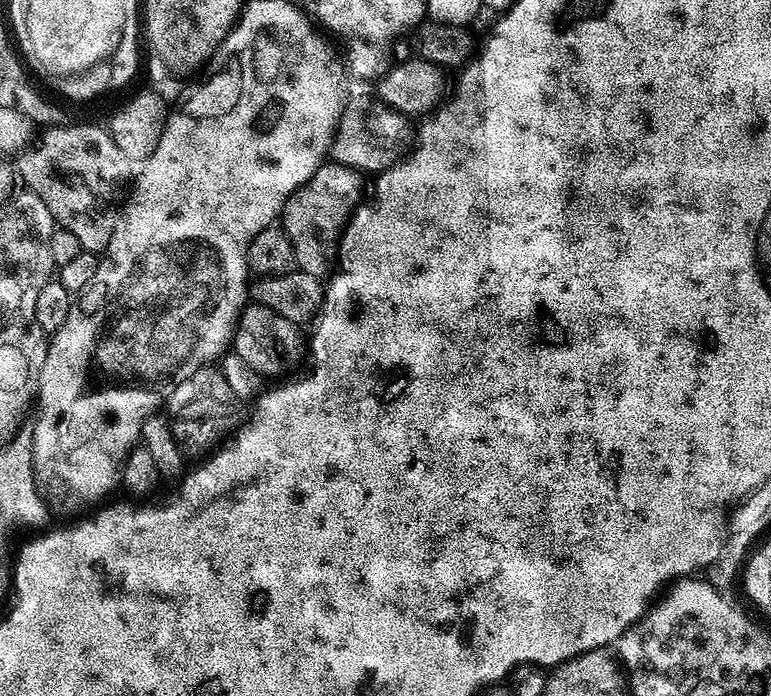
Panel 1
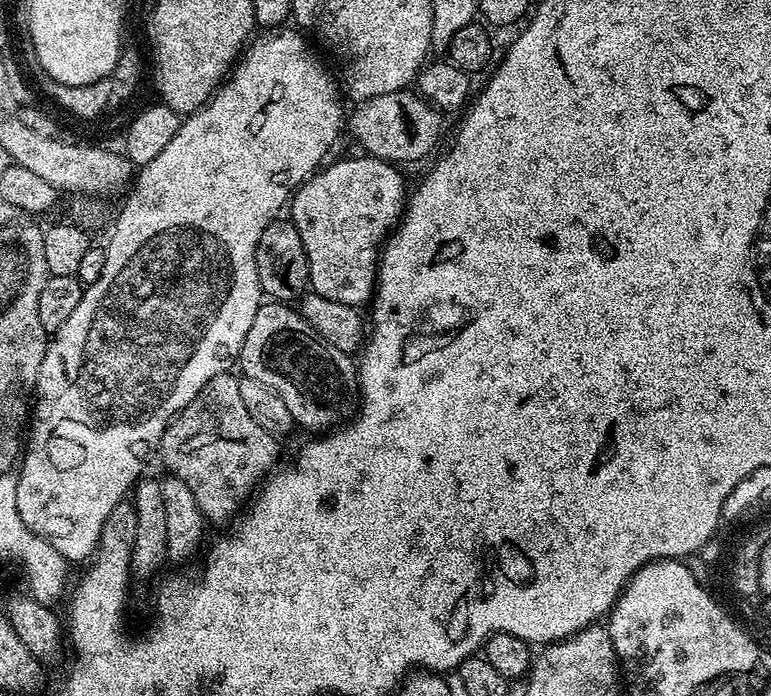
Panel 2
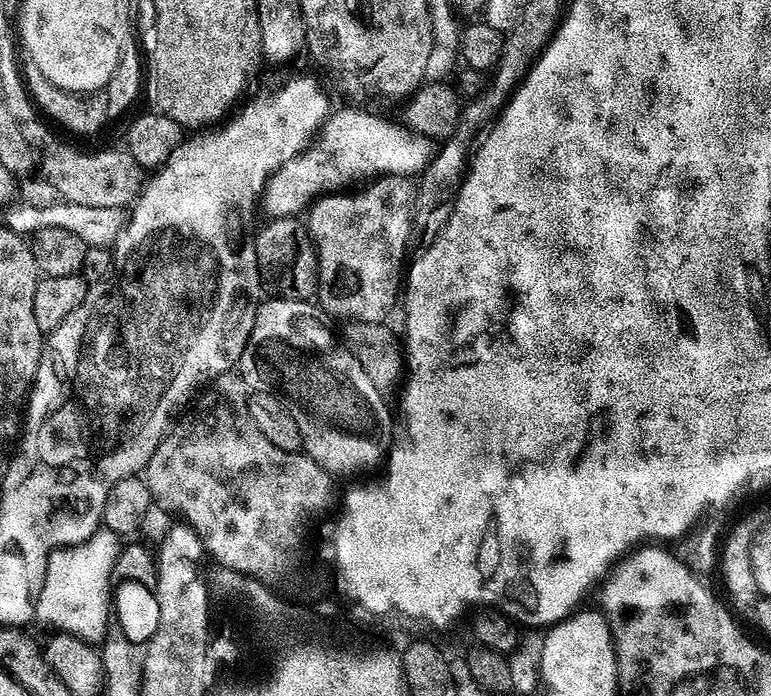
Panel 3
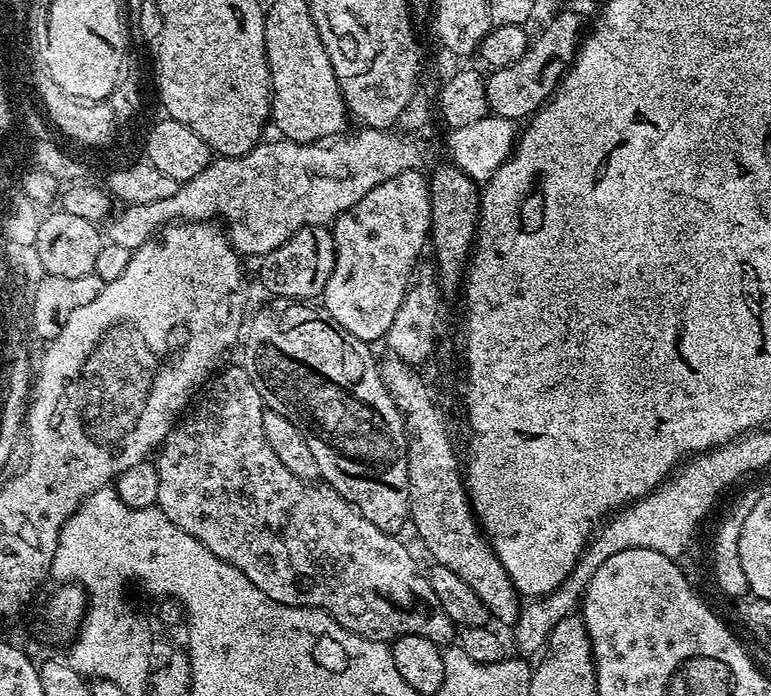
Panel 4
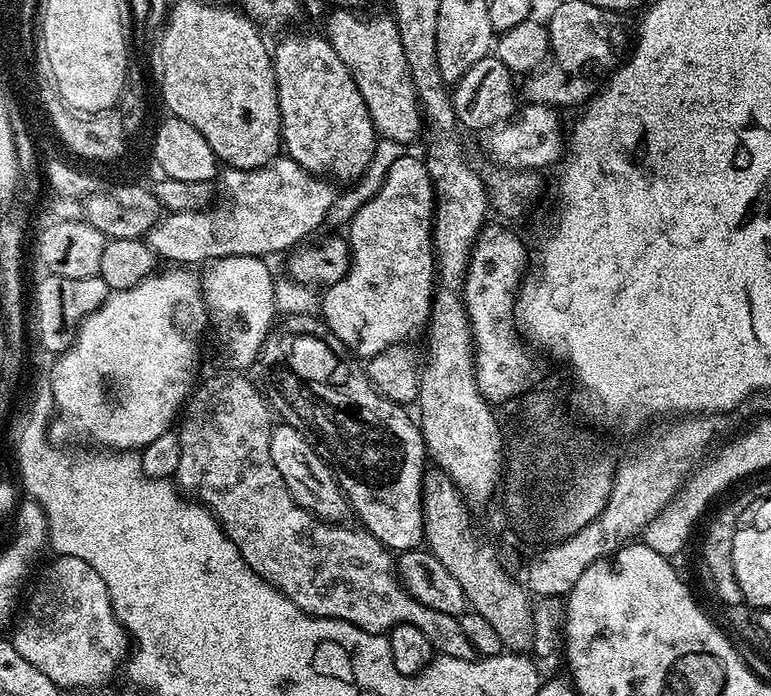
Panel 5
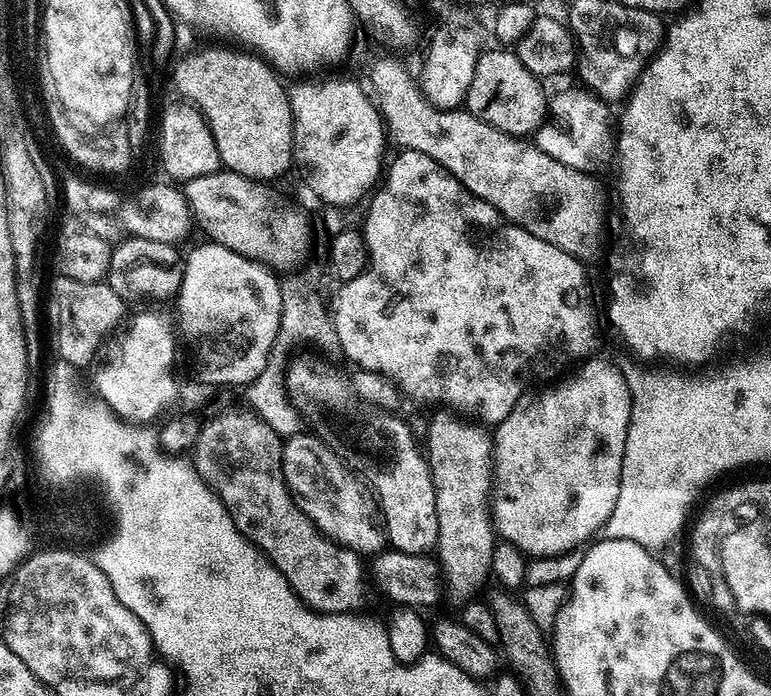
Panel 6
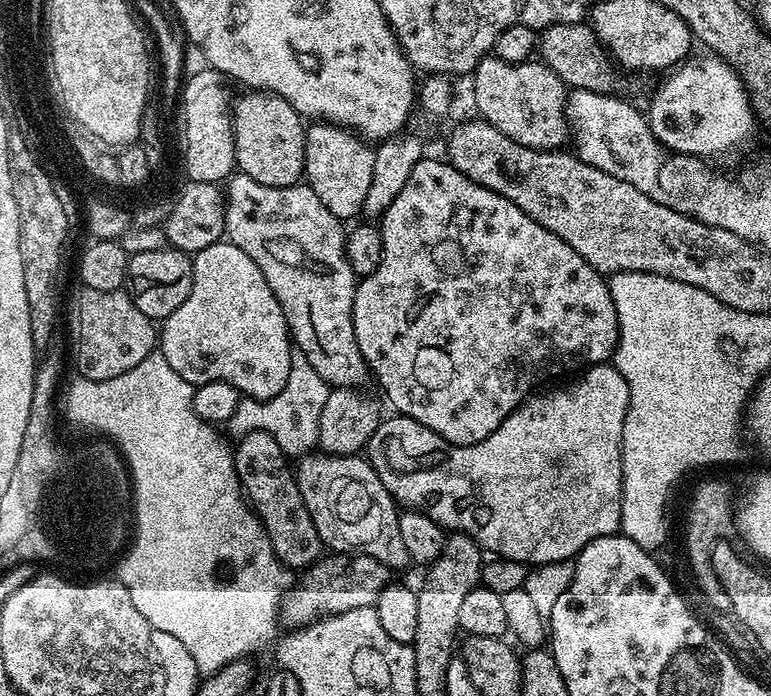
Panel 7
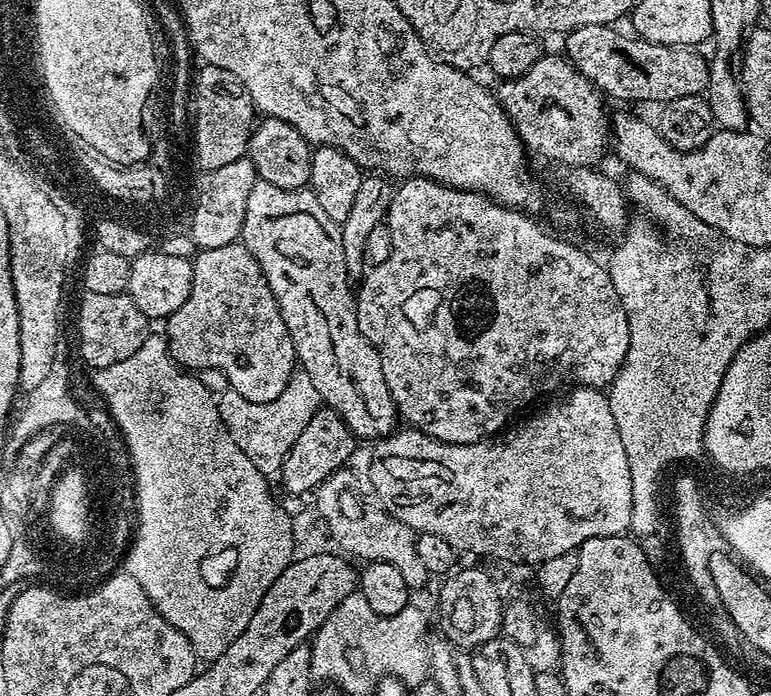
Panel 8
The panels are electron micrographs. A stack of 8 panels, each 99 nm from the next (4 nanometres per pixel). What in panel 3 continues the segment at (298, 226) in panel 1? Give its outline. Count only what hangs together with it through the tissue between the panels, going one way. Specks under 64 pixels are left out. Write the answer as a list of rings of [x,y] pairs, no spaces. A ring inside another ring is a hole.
[[[369,183],[359,189],[361,192],[357,196],[348,196],[352,194],[322,196],[307,209],[308,232],[316,244],[316,261],[320,267],[318,304],[329,317],[337,316],[340,322],[354,320],[384,322],[389,319],[388,311],[398,304],[398,293],[402,288],[400,267],[404,264],[404,247],[409,247],[410,244],[412,221],[407,207],[404,209],[396,204],[388,204],[388,196],[396,192],[392,184],[395,183]]]

